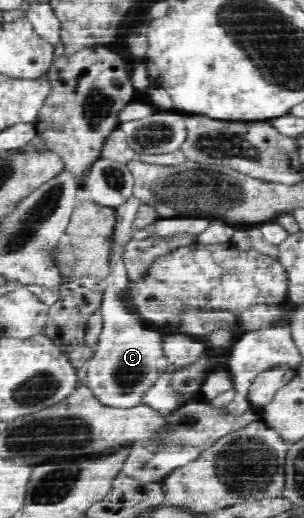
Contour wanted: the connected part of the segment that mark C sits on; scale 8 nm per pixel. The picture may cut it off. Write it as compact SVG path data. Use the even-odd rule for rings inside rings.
M130 197L122 206L115 208L115 223L111 235L111 269L106 280L106 288L100 305L102 329L94 354L87 360L89 368L89 388L93 389L101 403L119 409L135 407L142 403L145 391L156 383L161 373L168 367L167 358L162 350L163 333L155 330L136 311L131 301L132 281L129 279L125 263L126 247L135 240L137 228L134 226L141 203Z

